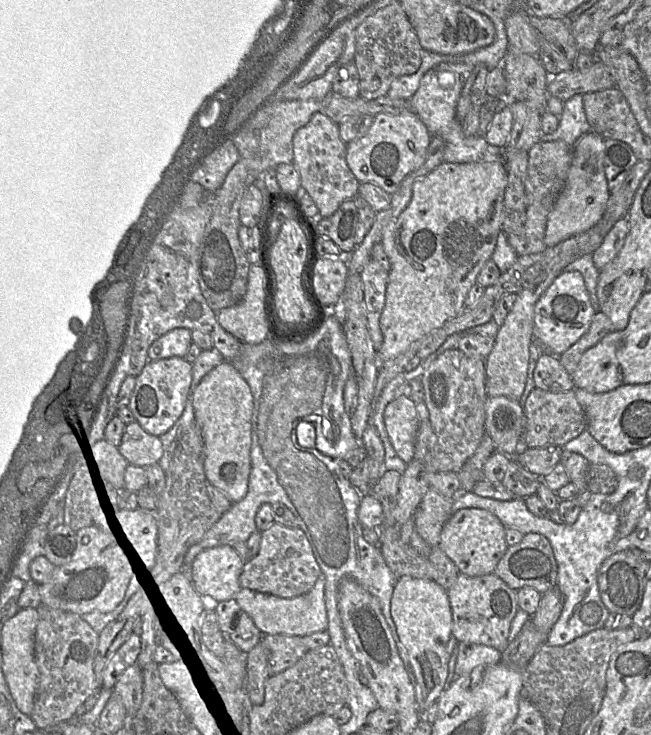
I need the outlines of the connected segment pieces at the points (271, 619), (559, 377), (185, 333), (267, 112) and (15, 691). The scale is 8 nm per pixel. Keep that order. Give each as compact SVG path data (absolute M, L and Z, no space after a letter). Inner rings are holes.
M321 573L313 588L294 598L281 598L248 588L241 588L235 598L242 610L253 619L255 625L265 634L286 634L305 636L328 628L328 616L325 603L325 576Z
M543 352L537 360L533 379L537 388L549 392L565 392L575 388L559 357L549 352Z
M184 328L174 329L160 337L148 350L149 361L184 358L192 344L191 331Z
M321 100L271 101L233 140L240 159L259 157L261 176L279 164L293 163L293 136L299 128L308 123L314 113L319 111L322 111Z
M26 609L18 611L13 618L9 619L2 627L1 632L2 672L17 708L27 716L33 712L39 682L39 670L35 659L37 623L38 611Z

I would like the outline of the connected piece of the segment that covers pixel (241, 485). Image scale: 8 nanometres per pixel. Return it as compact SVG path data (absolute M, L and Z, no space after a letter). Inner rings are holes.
M224 361L203 377L199 385L193 390L191 400L195 413L195 423L200 427L204 440L204 469L207 480L220 488L233 503L238 502L248 492L251 472L250 449L253 413L251 389L238 370L229 361Z

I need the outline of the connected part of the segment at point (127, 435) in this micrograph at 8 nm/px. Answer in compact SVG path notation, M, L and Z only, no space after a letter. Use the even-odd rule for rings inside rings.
M136 421L126 426L118 449L129 464L135 464L143 467L159 463L164 453L161 439L145 431Z

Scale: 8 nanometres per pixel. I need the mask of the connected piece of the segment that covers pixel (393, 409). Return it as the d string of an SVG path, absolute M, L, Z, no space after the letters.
M401 396L388 403L384 411L389 439L397 455L407 464L414 458L419 427L416 405L410 397Z

